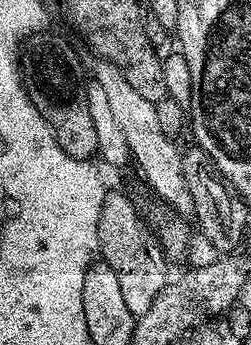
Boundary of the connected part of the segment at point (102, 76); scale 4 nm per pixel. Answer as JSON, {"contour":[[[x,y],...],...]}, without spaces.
{"contour":[[[95,59],[93,83],[104,86],[109,99],[110,109],[116,117],[120,131],[128,142],[131,161],[142,171],[142,176],[155,194],[167,204],[167,209],[173,210],[183,218],[194,216],[194,203],[192,194],[188,194],[188,186],[184,186],[184,170],[182,169],[182,152],[177,148],[175,141],[163,133],[163,128],[156,118],[156,104],[148,102],[128,83],[128,78],[115,64],[107,60]]]}

